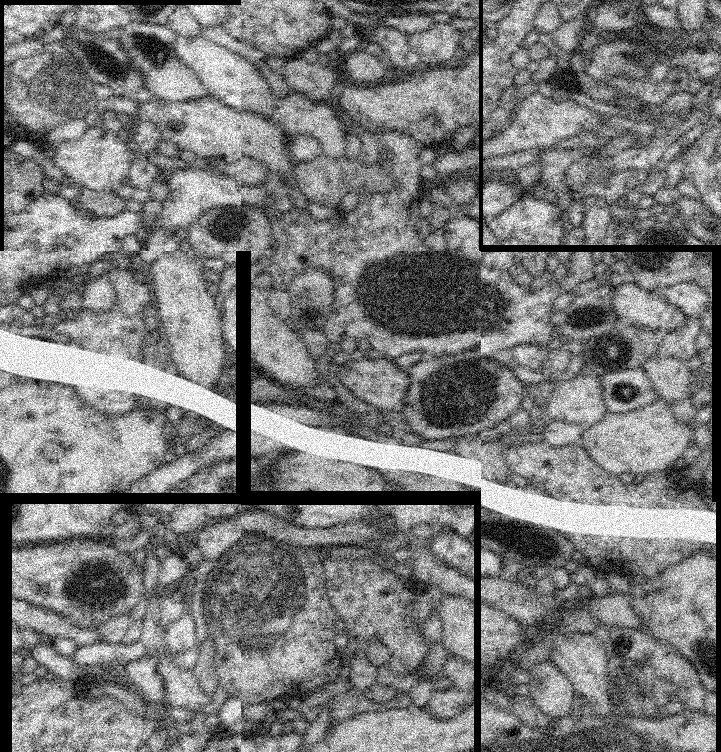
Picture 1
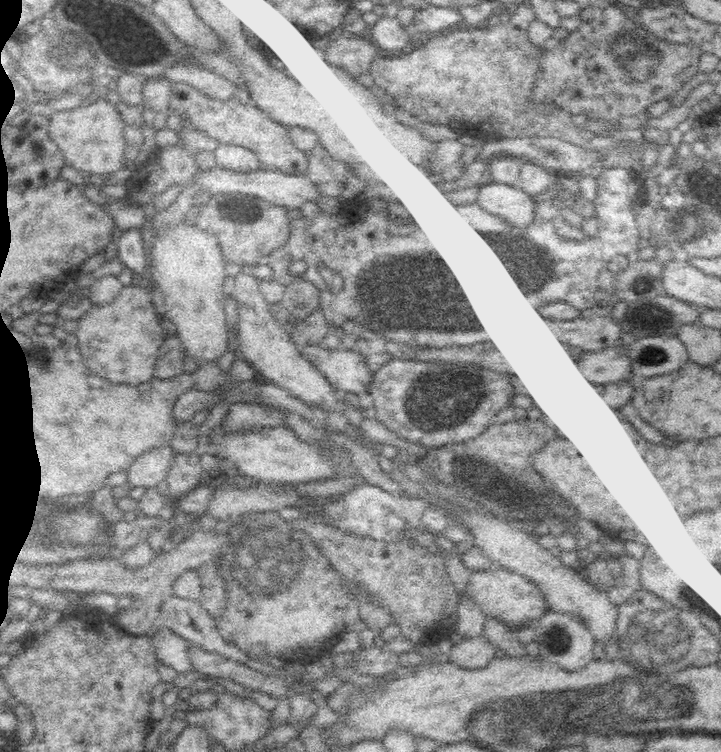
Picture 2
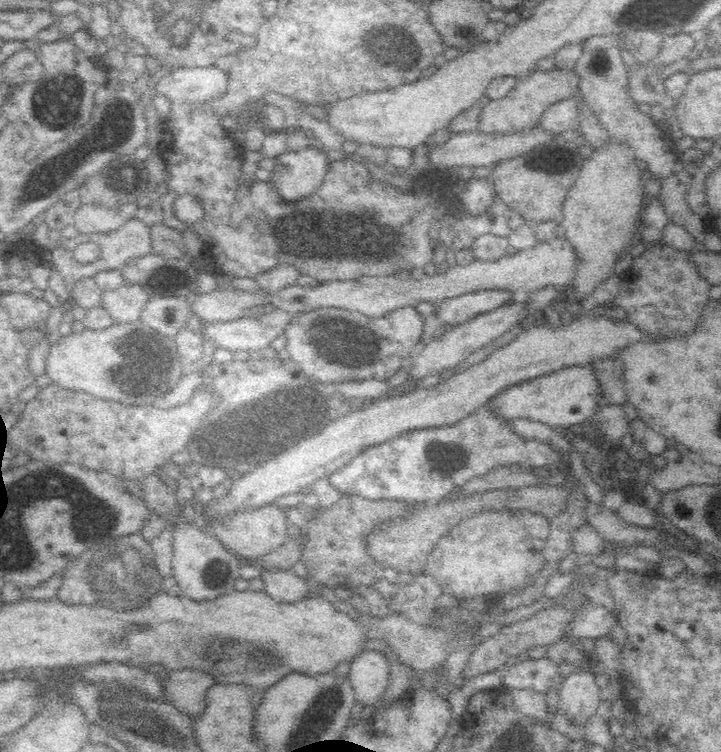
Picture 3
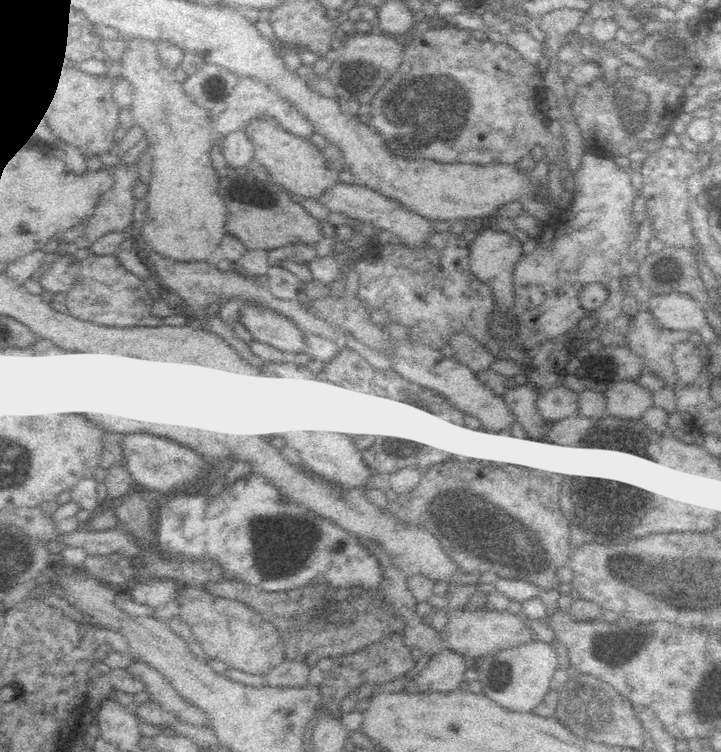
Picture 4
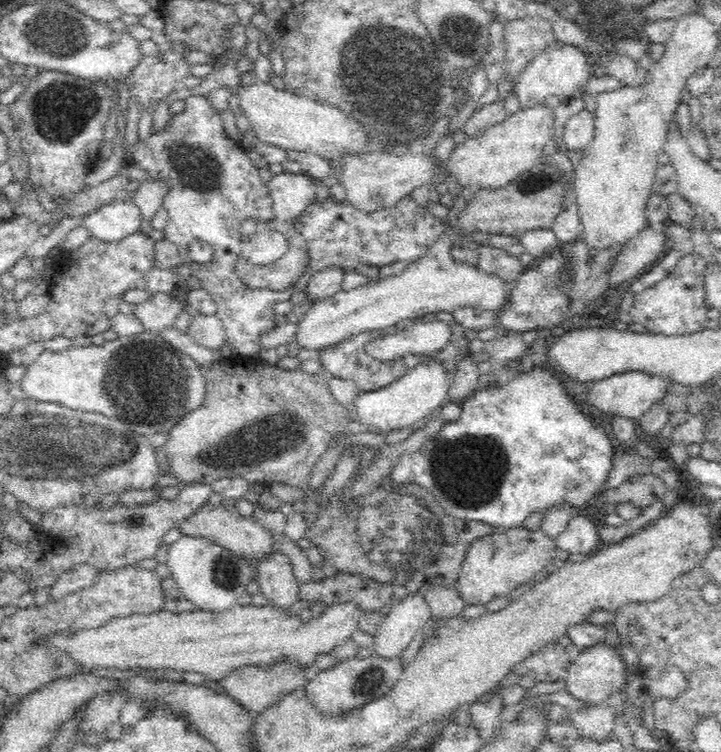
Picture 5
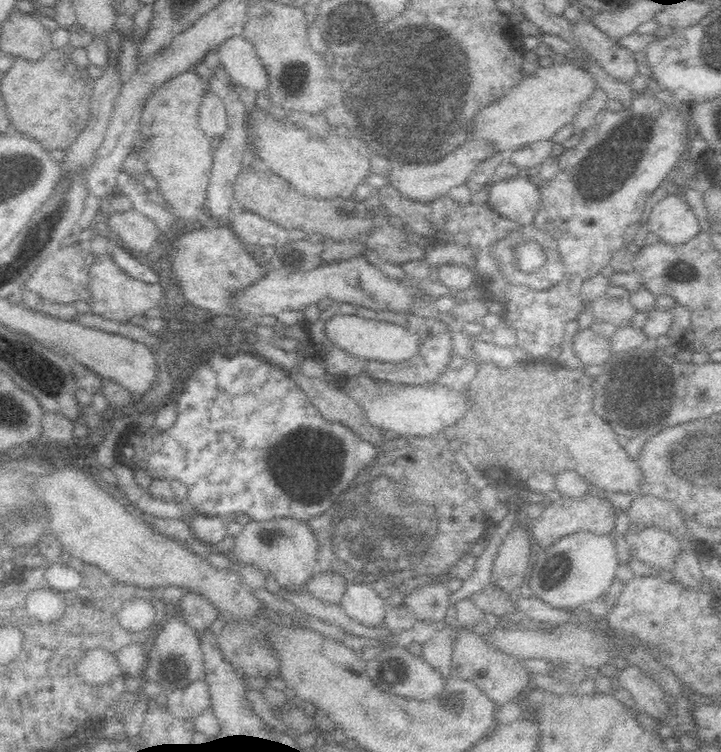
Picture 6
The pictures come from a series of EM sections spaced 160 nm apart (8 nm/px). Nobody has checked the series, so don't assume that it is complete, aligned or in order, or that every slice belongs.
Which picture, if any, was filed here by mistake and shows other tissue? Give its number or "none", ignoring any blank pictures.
none

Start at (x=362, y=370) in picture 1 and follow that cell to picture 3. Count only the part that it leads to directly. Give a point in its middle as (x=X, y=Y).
(x=463, y=308)

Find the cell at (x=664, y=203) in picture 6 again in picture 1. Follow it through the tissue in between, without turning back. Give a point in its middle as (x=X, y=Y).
(x=688, y=297)

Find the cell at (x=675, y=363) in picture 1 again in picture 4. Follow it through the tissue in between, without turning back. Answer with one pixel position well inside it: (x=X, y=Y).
(x=627, y=401)

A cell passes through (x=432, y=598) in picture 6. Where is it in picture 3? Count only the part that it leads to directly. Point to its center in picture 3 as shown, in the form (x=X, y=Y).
(x=243, y=638)

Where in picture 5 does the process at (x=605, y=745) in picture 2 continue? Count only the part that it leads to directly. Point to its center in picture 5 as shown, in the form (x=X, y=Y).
(x=255, y=686)

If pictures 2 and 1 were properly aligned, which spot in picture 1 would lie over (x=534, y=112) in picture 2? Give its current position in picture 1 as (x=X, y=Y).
(x=511, y=127)

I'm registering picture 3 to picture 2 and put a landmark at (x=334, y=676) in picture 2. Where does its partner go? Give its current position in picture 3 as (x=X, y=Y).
(x=430, y=627)

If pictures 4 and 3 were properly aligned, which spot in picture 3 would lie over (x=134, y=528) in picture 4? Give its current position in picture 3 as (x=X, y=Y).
(x=604, y=456)

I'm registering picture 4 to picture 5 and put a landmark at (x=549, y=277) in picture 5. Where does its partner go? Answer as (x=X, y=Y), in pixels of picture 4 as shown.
(x=235, y=284)

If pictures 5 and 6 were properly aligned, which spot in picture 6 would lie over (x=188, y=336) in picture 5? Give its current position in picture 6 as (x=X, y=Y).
(x=602, y=345)

